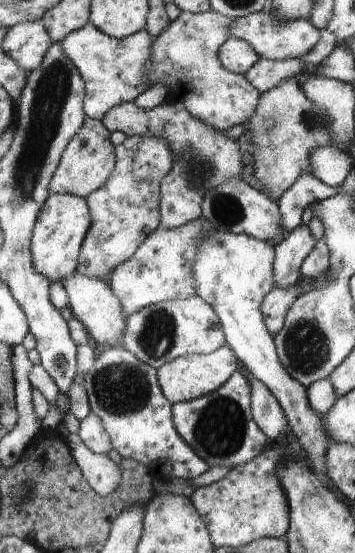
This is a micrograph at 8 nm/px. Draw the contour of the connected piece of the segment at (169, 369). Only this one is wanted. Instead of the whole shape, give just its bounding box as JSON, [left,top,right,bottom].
[158,344,243,403]

